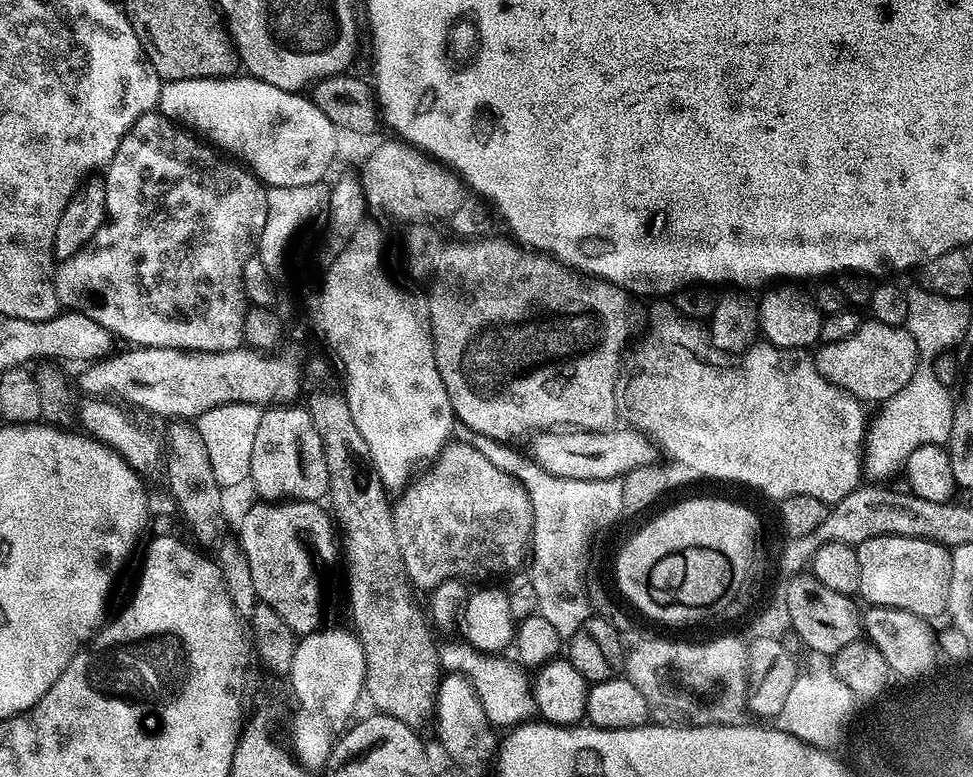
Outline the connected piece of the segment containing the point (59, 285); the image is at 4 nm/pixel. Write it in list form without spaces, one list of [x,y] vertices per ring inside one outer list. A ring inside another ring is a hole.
[[[156,110],[142,114],[132,123],[118,142],[118,150],[108,163],[102,179],[106,190],[107,219],[104,225],[93,234],[87,248],[59,261],[54,268],[56,296],[61,305],[65,309],[86,314],[86,318],[94,318],[94,322],[109,328],[115,337],[120,339],[121,336],[122,339],[129,340],[127,343],[132,346],[186,348],[190,352],[221,352],[241,347],[245,343],[244,313],[250,304],[244,291],[243,266],[253,255],[260,232],[266,226],[268,188],[247,167],[225,158],[215,147],[209,146],[203,139],[197,138],[191,131],[185,130],[179,123],[160,115]]]

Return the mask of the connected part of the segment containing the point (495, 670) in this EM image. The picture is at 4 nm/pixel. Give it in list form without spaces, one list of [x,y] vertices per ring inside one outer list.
[[[465,640],[459,643],[441,649],[441,669],[450,674],[463,674],[468,678],[476,697],[482,704],[483,712],[495,727],[513,728],[529,721],[537,711],[527,671],[520,667],[519,663],[504,659],[506,657],[503,655],[482,653]]]

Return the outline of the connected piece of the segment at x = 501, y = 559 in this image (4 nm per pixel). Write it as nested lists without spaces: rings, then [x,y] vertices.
[[[449,443],[437,452],[430,466],[432,469],[422,473],[416,481],[413,479],[392,504],[396,541],[409,581],[417,589],[431,590],[447,580],[488,582],[491,576],[523,569],[530,556],[532,510],[522,484],[466,443]]]

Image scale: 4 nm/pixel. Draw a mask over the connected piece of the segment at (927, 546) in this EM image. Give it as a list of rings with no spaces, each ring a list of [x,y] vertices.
[[[879,536],[855,545],[859,595],[877,608],[897,608],[925,618],[943,617],[948,610],[952,554],[942,544],[909,536]]]

